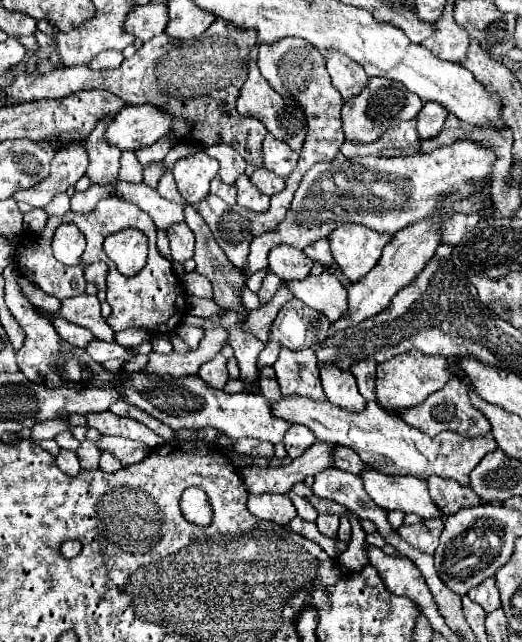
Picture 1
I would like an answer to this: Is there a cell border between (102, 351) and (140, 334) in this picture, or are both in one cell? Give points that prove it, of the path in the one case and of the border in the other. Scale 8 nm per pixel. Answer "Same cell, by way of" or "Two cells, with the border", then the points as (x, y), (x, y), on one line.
Two cells, with the border (114, 342), (126, 348), (135, 348), (141, 345), (141, 343), (144, 343), (145, 341), (148, 341), (150, 339)

